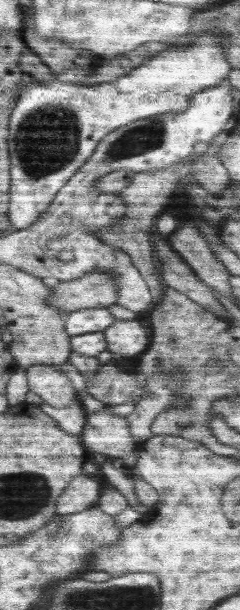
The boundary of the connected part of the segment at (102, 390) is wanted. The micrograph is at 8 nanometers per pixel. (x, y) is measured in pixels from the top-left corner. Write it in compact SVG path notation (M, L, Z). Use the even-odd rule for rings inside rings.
M100 364L96 377L86 381L86 393L110 406L137 401L147 393L146 383L138 383L134 374L123 372L116 364Z

